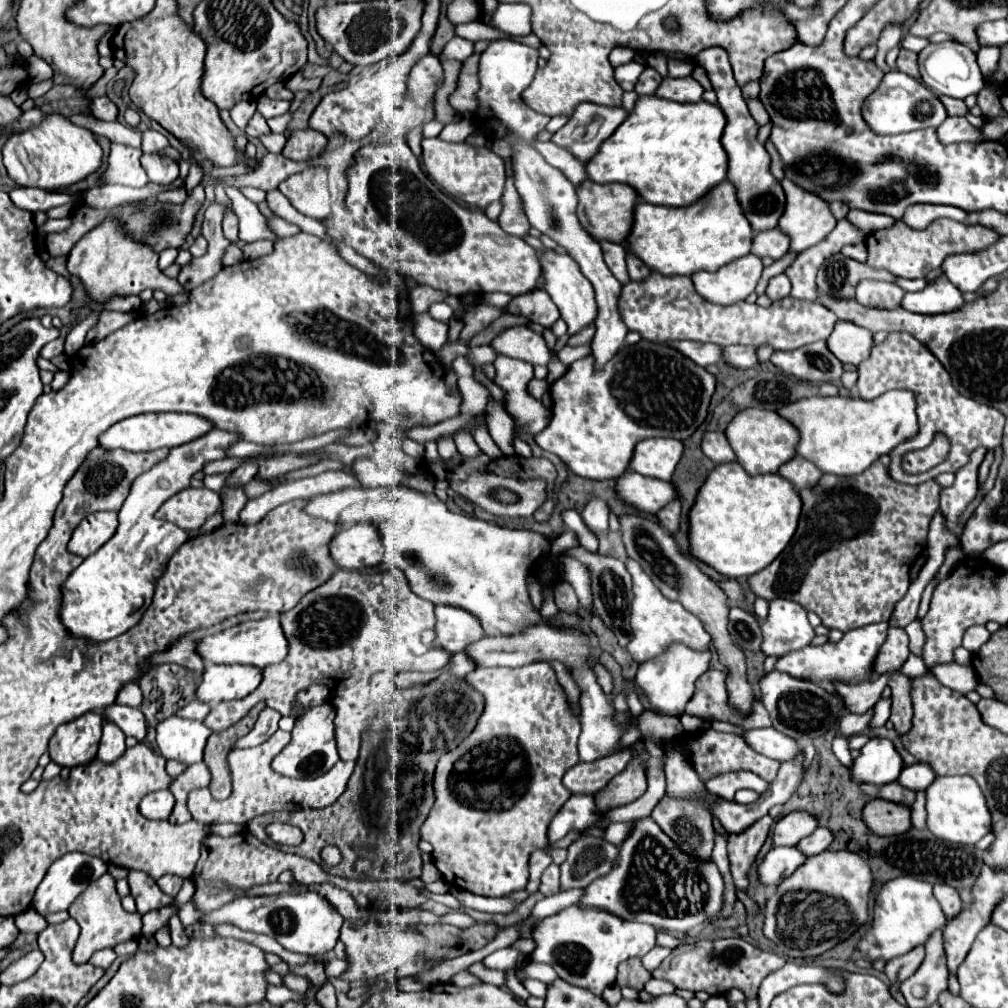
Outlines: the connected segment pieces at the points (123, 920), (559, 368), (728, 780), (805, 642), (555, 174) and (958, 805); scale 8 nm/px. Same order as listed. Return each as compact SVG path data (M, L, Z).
M104 873L96 883L88 885L88 889L68 909L70 917L76 919L80 929L82 929L82 933L78 937L78 943L76 943L76 949L74 949L74 961L76 963L86 963L96 951L100 951L104 947L114 947L122 941L142 937L140 913L126 913L122 909L114 883L116 881L110 877L110 873Z
M552 353L552 361L548 363L548 377L546 377L546 381L548 383L552 383L552 381L556 381L558 377L562 377L564 373L566 373L566 365L560 365L558 361L556 361L556 354Z
M740 771L740 773L728 773L724 777L716 777L712 781L706 781L706 789L710 793L716 793L718 797L724 797L730 801L734 798L734 793L738 789L754 789L756 793L764 793L768 789L768 783L760 777L756 777L754 773L748 771Z
M776 599L770 603L768 619L762 623L766 655L786 655L812 645L816 633L806 611L794 601Z
M504 41L490 43L490 47L484 51L484 57L480 57L480 63L478 63L478 79L480 79L480 89L476 93L478 109L472 115L480 119L496 119L500 125L508 129L508 135L504 137L504 141L514 151L510 159L512 179L524 203L524 211L530 225L536 227L542 235L548 235L558 245L562 245L566 253L578 263L584 277L592 283L596 291L596 301L598 301L598 317L596 317L596 335L590 347L596 359L596 367L602 367L624 345L624 339L628 333L628 327L624 327L624 321L618 311L622 285L604 263L600 243L592 239L578 223L578 217L576 217L578 197L576 197L574 185L566 179L566 175L560 169L548 165L544 157L534 149L536 135L546 127L550 117L528 109L520 99L520 93L528 87L528 83L532 83L534 73L538 69L538 57L540 57L538 49L528 47L524 43L504 43Z
M968 775L956 777L936 777L934 783L926 789L926 811L928 811L928 829L952 843L974 845L986 833L990 833L990 811L978 783Z

